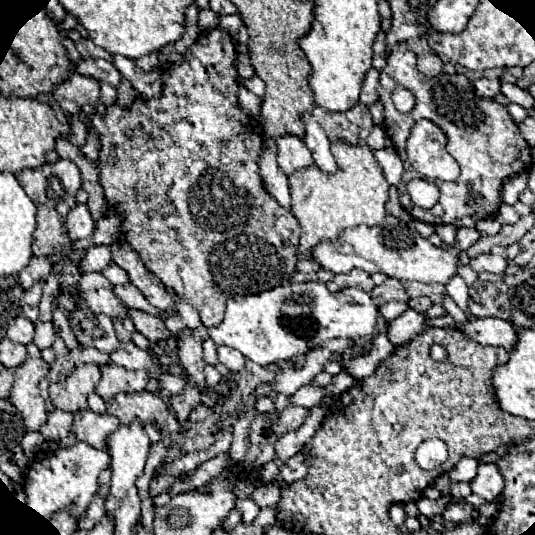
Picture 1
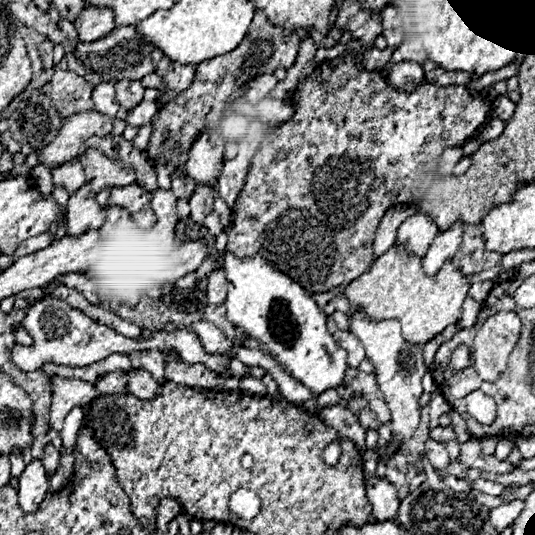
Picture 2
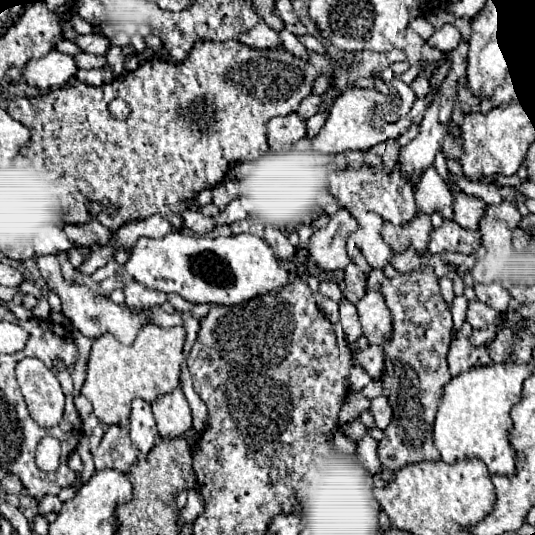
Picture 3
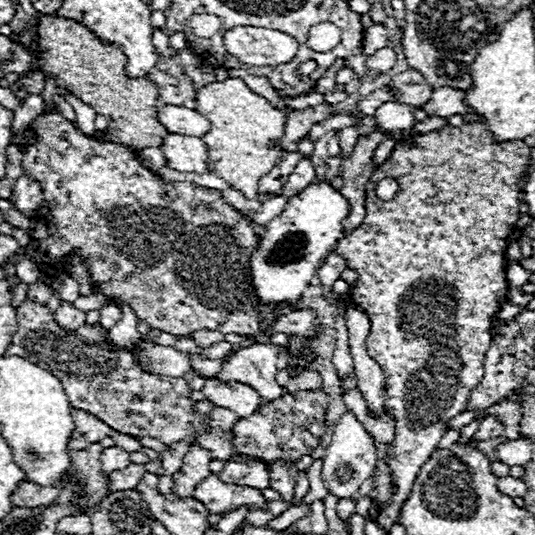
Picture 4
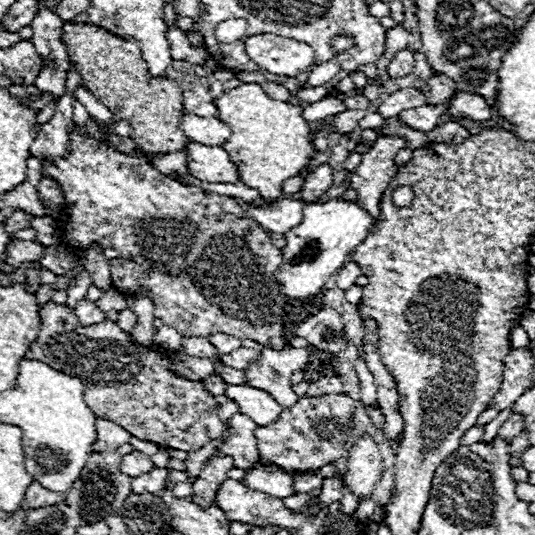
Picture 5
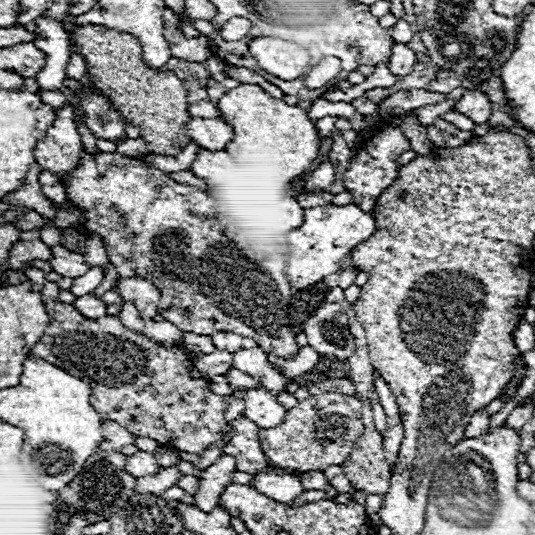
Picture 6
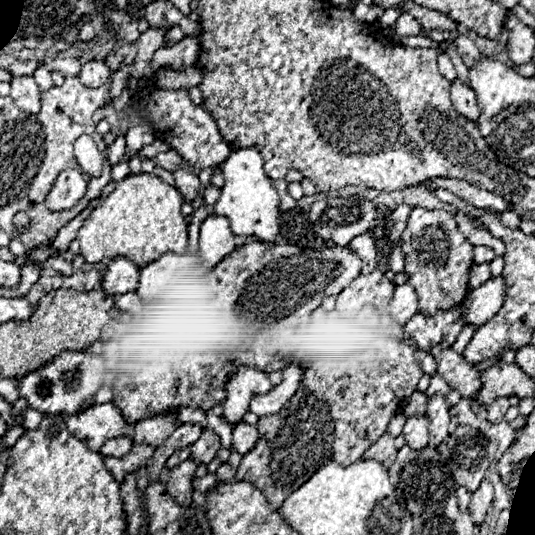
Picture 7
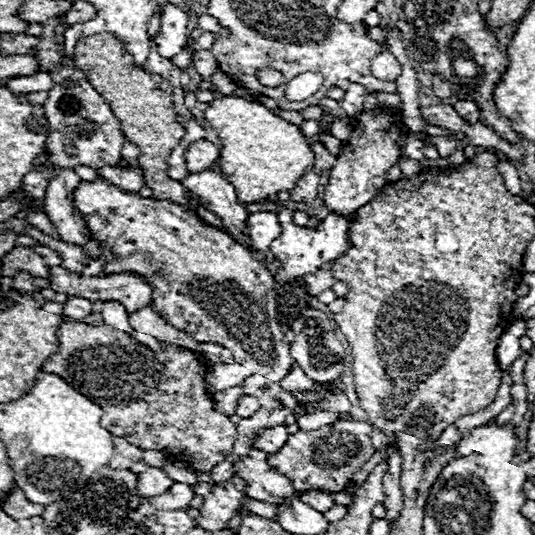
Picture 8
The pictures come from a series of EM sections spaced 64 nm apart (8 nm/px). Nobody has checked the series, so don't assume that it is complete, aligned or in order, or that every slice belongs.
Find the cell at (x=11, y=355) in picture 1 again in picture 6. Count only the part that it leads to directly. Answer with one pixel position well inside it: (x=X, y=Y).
(x=165, y=478)

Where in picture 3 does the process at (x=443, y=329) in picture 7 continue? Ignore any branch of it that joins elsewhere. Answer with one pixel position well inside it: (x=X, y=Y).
(x=415, y=234)

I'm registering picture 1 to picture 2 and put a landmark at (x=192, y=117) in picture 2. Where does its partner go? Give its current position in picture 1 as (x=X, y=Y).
(x=77, y=292)

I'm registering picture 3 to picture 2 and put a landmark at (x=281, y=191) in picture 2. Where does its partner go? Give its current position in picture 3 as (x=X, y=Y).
(x=301, y=366)

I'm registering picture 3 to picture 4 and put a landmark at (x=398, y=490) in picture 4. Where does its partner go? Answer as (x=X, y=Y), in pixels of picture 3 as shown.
(x=372, y=61)

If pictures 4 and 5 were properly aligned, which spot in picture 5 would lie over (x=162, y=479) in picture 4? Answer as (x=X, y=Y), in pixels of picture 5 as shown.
(x=178, y=484)

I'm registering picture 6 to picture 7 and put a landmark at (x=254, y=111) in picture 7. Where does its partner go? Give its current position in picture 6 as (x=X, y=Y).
(x=411, y=218)

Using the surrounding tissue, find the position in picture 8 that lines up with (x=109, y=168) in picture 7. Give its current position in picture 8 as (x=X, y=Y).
(x=299, y=109)

